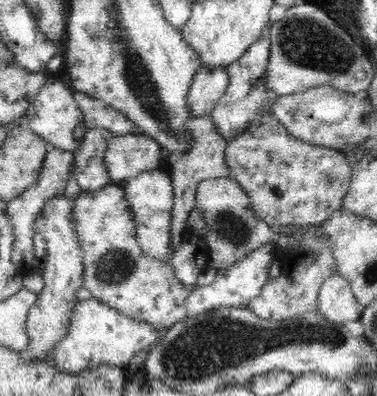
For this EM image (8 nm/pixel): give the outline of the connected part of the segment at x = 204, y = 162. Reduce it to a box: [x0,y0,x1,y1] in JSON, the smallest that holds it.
[171,112,234,251]

